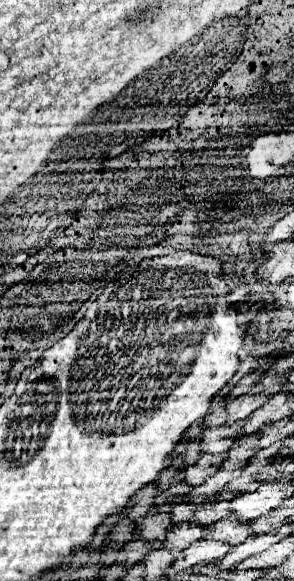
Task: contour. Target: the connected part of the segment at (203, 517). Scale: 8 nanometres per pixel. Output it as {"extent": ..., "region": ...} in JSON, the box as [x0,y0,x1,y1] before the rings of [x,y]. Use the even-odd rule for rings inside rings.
{"extent":[190,492,239,526],"region":[[[223,492],[217,502],[211,502],[203,510],[196,511],[190,522],[201,526],[209,526],[209,524],[225,518],[227,512],[229,512],[227,502],[233,500],[233,498],[237,498],[237,496],[239,496],[239,492]]]}

